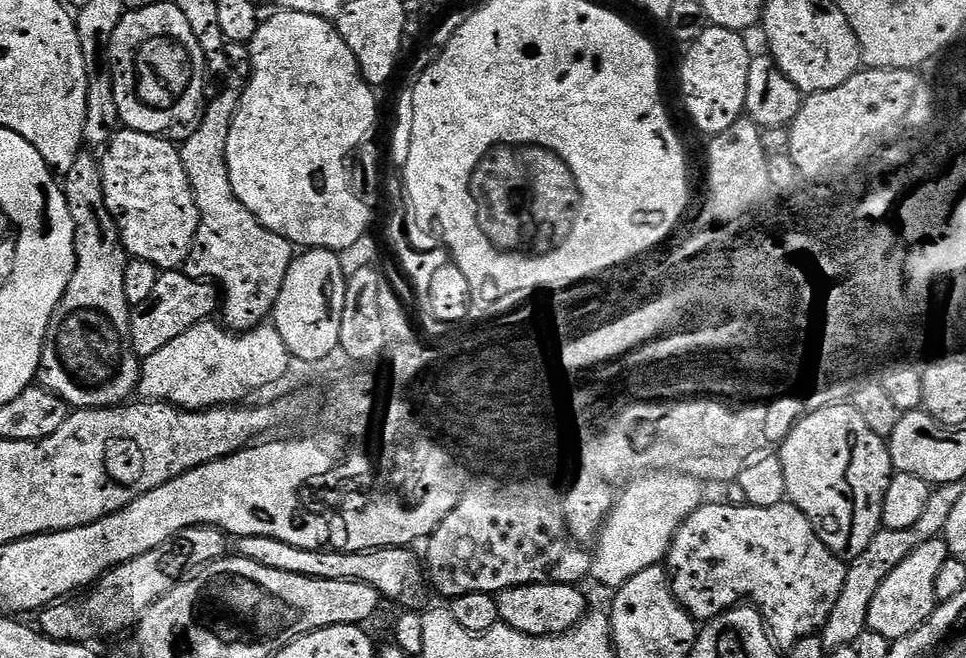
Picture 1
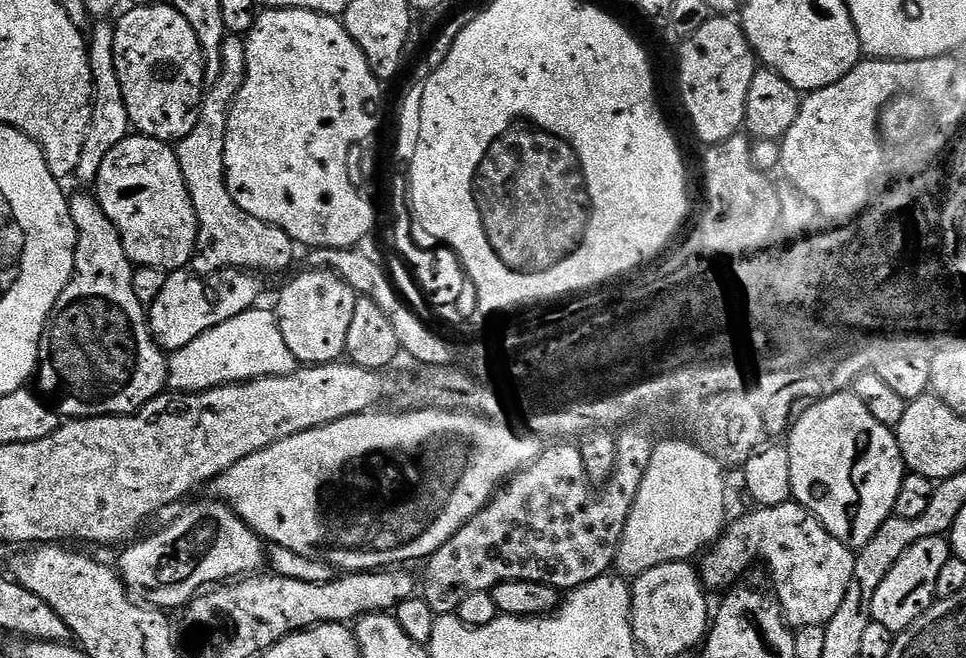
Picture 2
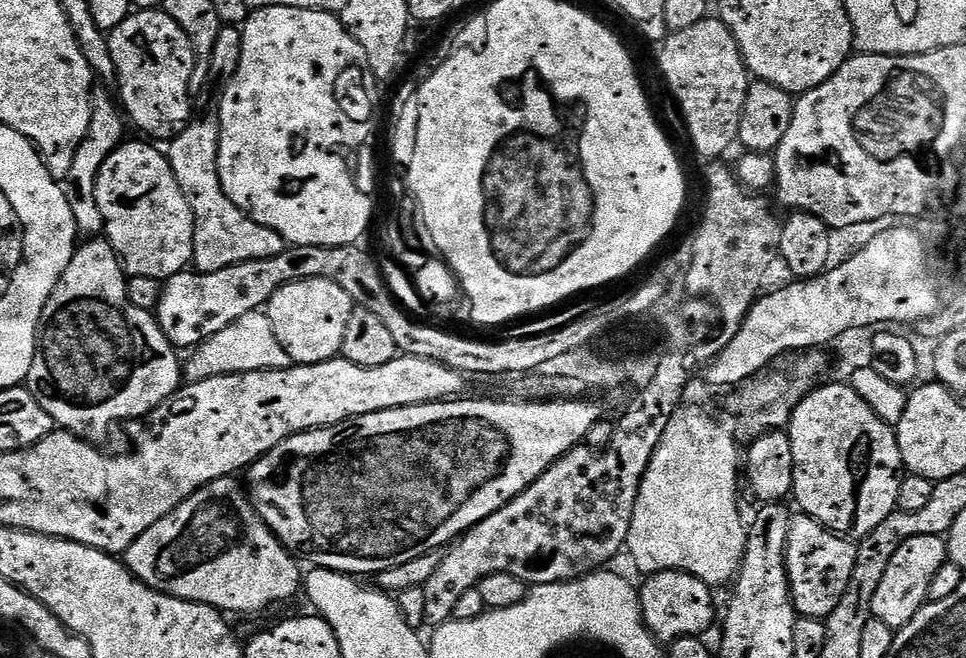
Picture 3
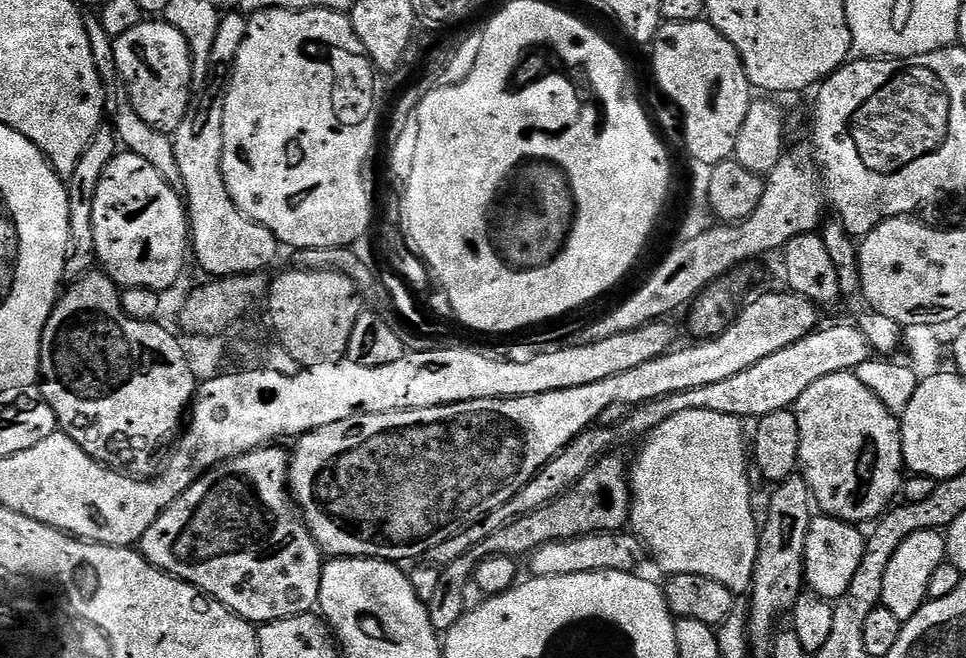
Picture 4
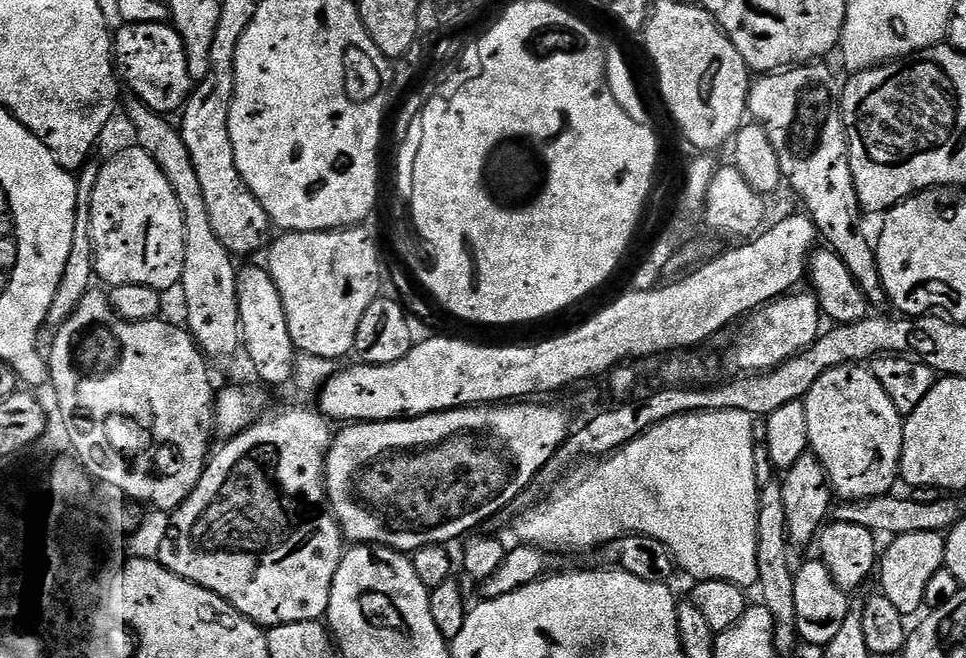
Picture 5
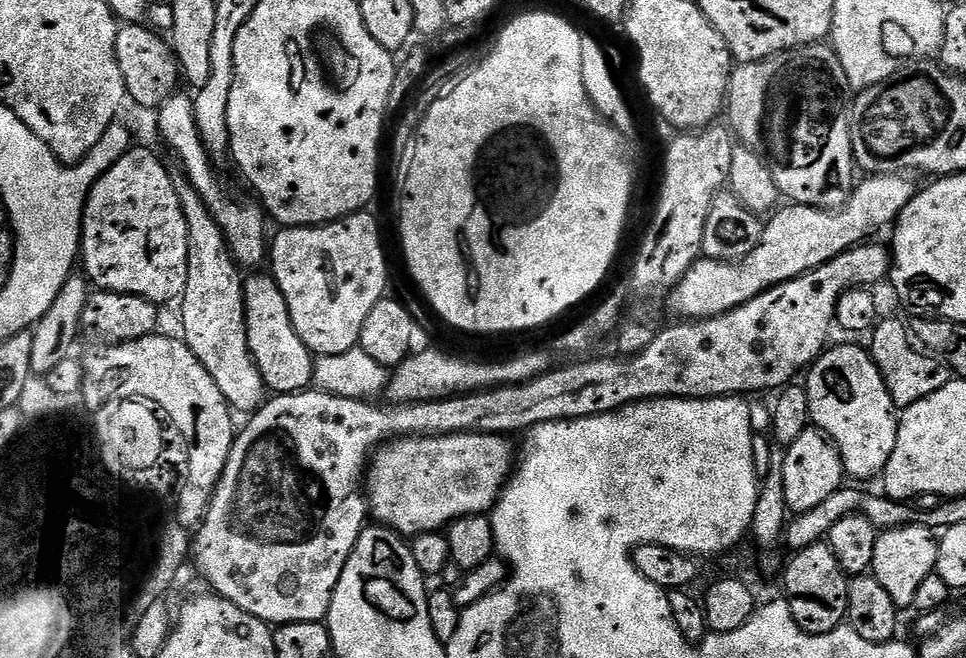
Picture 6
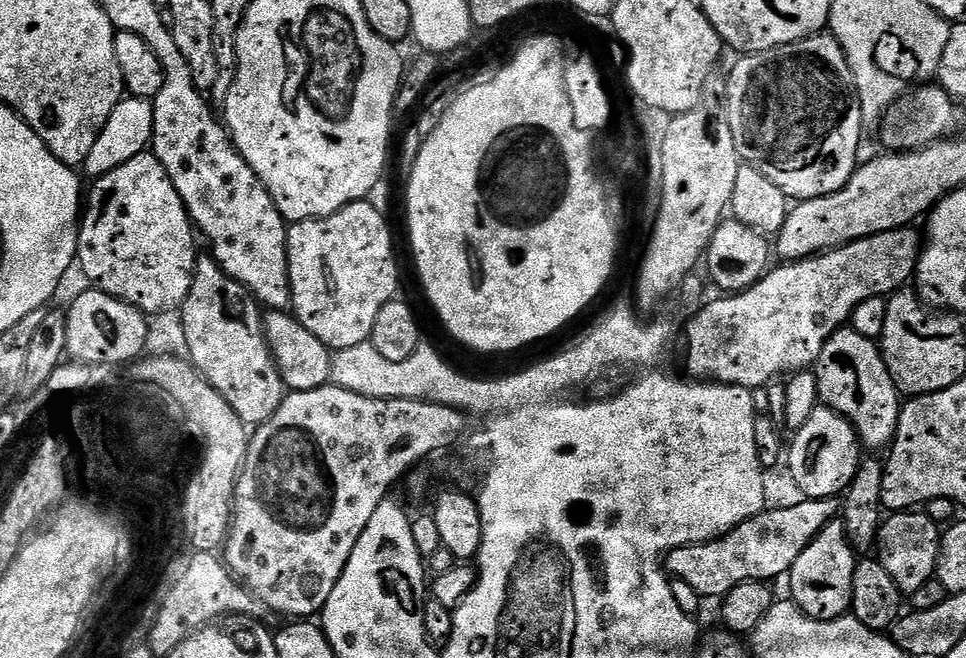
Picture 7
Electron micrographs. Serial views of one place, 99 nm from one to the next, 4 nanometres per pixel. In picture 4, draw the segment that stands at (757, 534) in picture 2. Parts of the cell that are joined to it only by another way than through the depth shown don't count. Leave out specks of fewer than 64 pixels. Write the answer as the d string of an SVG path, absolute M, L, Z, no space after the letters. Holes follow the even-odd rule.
M820 514L813 519L804 551L804 584L811 595L835 602L850 590L850 582L854 582L854 573L862 566L864 557L866 536L860 532L863 531L857 525L832 516Z

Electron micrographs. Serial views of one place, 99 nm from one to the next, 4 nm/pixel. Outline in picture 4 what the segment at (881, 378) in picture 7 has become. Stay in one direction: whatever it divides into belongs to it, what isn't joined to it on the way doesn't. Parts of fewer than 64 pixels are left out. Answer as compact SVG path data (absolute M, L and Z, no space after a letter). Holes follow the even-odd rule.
M855 372L830 374L830 378L814 382L814 386L798 398L794 411L800 439L798 472L812 491L815 507L823 515L844 520L847 524L864 526L867 520L879 521L889 511L891 500L898 496L906 476L899 419L858 382Z

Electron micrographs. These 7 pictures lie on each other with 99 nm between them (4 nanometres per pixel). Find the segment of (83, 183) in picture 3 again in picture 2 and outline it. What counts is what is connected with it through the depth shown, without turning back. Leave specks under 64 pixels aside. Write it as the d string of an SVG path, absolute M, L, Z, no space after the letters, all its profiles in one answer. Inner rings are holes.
M100 22L91 29L87 37L88 61L92 75L92 117L86 134L86 143L82 145L82 155L78 158L78 166L74 173L75 179L80 179L84 186L96 183L98 170L102 170L102 162L106 162L106 154L118 146L130 134L132 119L128 116L126 102L122 98L122 86L118 82L118 74L114 66L114 34L115 27L108 22Z

